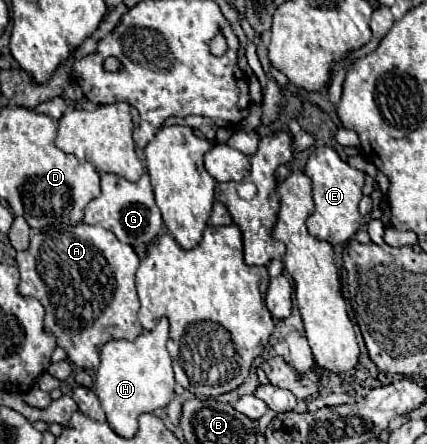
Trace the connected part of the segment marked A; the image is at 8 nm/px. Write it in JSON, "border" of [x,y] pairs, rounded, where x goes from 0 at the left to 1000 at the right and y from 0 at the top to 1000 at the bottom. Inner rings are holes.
{"border":[[[183,502],[178,511],[155,511],[155,516],[108,516],[108,520],[80,520],[75,538],[70,538],[70,556],[66,565],[47,565],[37,574],[37,597],[47,606],[47,646],[42,655],[52,664],[70,664],[70,669],[84,669],[103,696],[108,696],[108,736],[131,755],[136,764],[136,782],[145,782],[159,800],[159,809],[183,822],[183,827],[197,827],[201,836],[220,836],[234,818],[234,782],[244,773],[253,773],[258,764],[319,764],[328,750],[333,750],[333,732],[323,727],[323,696],[328,696],[328,678],[323,678],[323,664],[319,664],[319,642],[314,642],[314,619],[319,619],[319,606],[323,606],[323,574],[314,570],[314,561],[295,547],[281,547],[272,538],[272,529],[262,520],[248,520],[244,511],[220,511],[220,507],[201,507],[201,502]]]}

